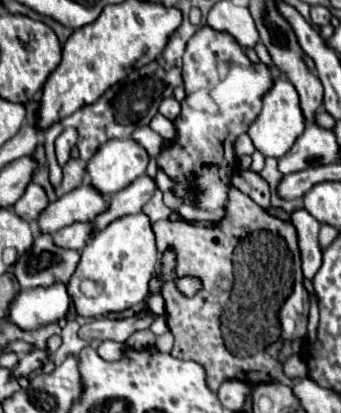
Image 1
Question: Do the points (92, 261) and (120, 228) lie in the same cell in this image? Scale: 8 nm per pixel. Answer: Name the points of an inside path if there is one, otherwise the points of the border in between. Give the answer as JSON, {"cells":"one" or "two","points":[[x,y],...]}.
{"cells":"one","points":[[103,242]]}

